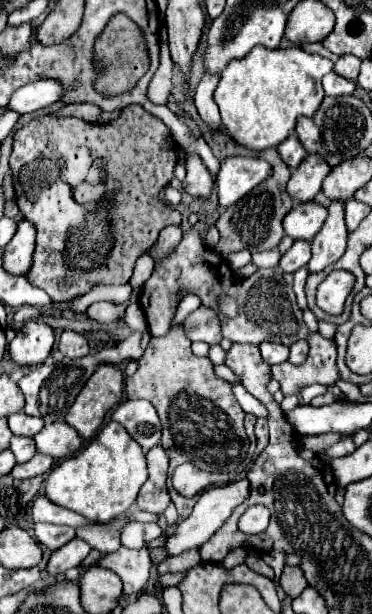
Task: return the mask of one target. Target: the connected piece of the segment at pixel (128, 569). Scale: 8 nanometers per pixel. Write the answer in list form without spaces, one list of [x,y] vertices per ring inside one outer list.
[[[120,547],[116,553],[104,555],[98,565],[114,571],[122,579],[124,595],[140,597],[148,591],[150,557],[146,551]]]

